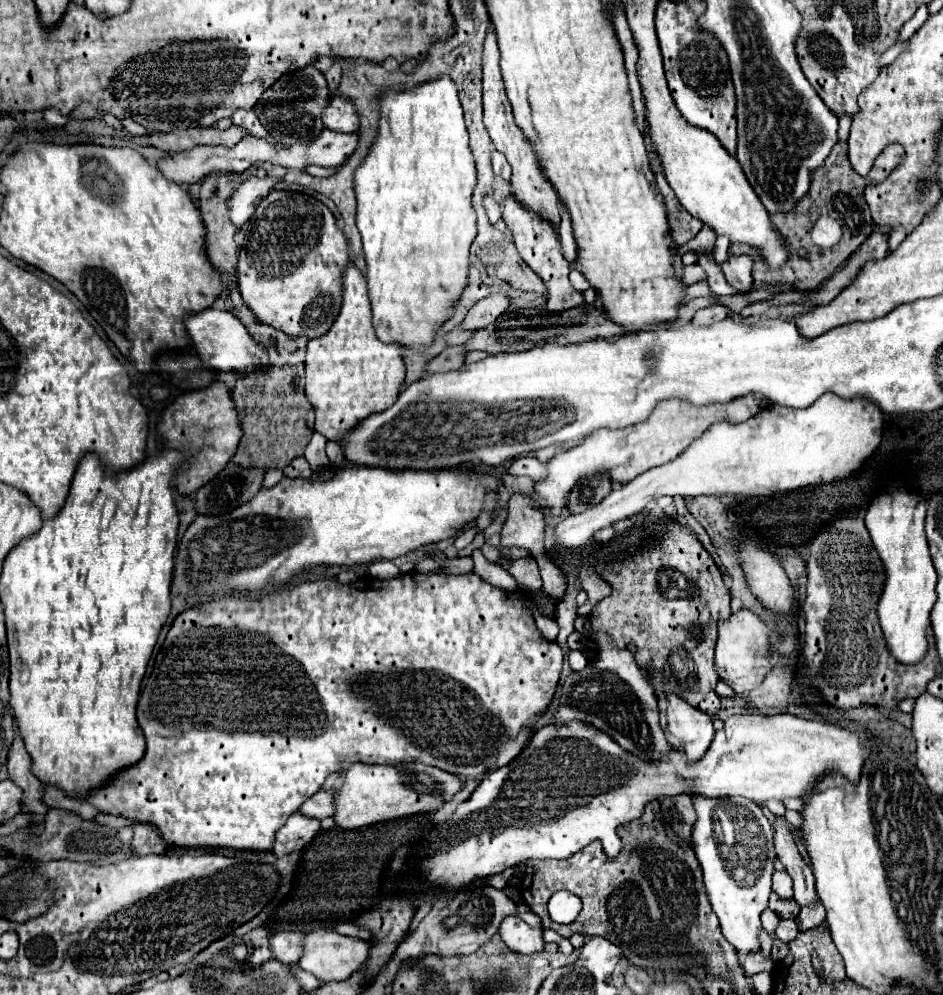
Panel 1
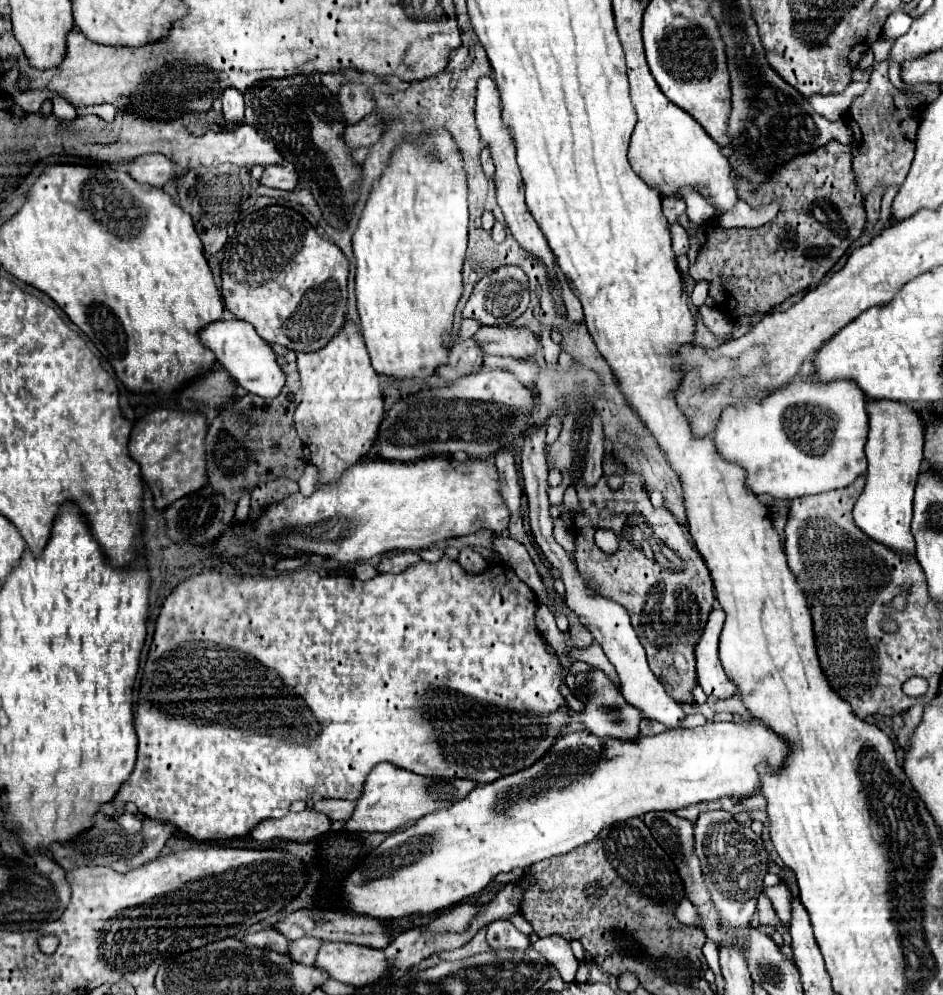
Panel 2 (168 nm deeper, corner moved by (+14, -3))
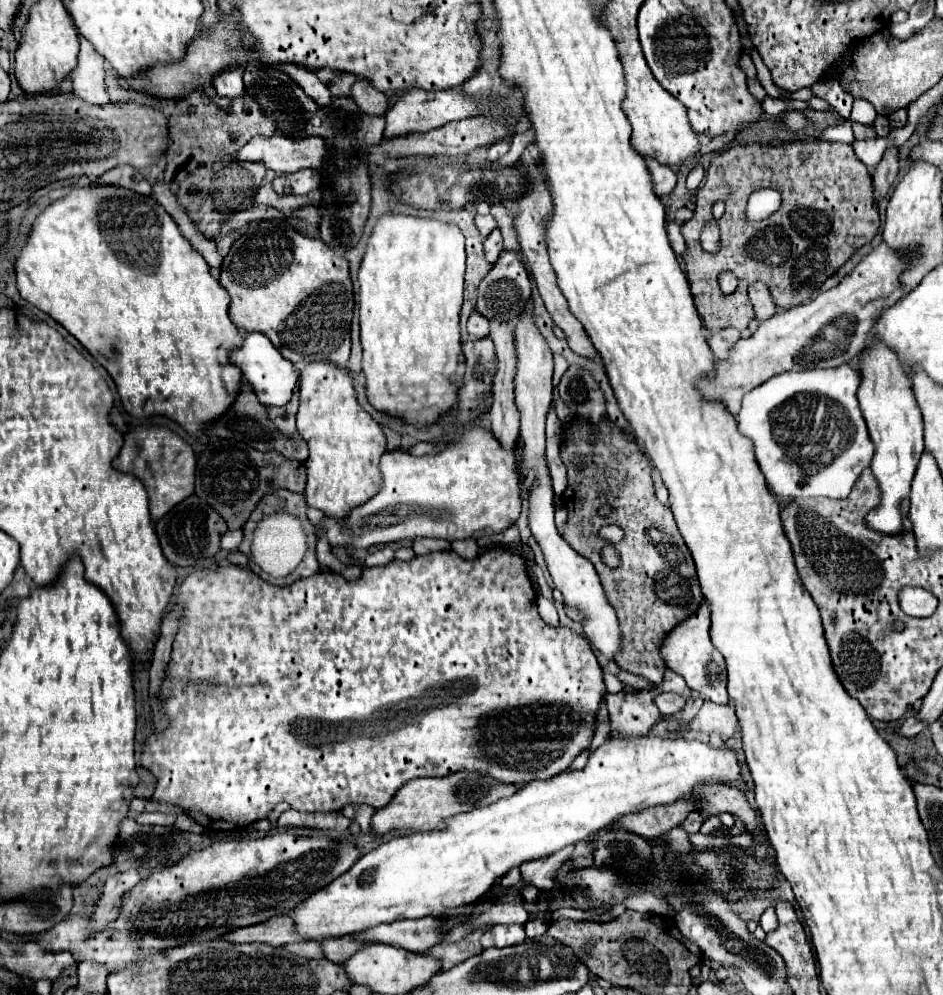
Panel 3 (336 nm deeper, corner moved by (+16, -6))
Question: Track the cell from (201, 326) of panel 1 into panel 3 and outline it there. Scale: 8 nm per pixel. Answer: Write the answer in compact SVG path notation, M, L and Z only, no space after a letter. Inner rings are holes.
M246 333L242 345L230 353L230 361L240 367L244 379L254 387L254 393L262 405L286 405L292 397L292 391L298 385L298 371L294 365L280 355L280 351L270 343L262 333Z

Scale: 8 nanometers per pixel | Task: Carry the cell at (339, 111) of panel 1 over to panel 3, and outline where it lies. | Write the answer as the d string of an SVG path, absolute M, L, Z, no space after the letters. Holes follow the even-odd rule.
M358 79L352 89L350 89L350 99L360 107L362 113L366 115L384 115L388 109L388 99L384 93L376 91L368 81Z

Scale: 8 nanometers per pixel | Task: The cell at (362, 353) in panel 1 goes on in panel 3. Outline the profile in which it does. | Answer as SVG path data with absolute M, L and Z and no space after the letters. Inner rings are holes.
M330 361L308 363L300 371L300 409L296 415L296 425L300 437L308 443L310 455L306 459L308 485L304 491L306 503L324 511L330 517L344 517L354 505L368 501L378 489L378 459L386 451L386 437L382 427L372 419L370 413L362 409L354 389L354 377L348 373L348 367L338 367Z

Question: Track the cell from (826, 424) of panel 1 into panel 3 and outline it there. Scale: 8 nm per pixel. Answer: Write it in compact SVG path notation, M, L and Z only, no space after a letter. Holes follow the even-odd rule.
M844 363L832 369L816 367L780 373L744 395L742 407L736 415L738 431L752 439L760 471L768 489L776 497L848 497L852 485L870 465L874 455L874 445L868 437L868 429L856 399L858 387L860 373ZM818 405L822 405L822 415L816 415Z

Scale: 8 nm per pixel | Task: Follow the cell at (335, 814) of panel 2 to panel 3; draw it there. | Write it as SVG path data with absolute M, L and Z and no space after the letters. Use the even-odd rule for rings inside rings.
M346 805L344 809L340 809L340 813L342 813L344 817L348 817L348 819L360 823L362 831L368 831L368 827L370 827L370 817L372 817L372 813L374 813L374 807L370 807L370 805Z

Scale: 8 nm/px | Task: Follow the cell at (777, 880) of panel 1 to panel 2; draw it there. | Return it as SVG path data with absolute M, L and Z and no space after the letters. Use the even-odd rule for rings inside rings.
M766 892L766 894L768 894L768 898L774 904L774 910L776 910L778 920L784 926L788 926L790 914L792 914L792 894L790 892Z

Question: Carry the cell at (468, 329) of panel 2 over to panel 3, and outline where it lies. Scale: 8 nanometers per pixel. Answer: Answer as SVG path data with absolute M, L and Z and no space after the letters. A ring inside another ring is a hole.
M472 313L468 317L468 335L476 337L476 339L490 335L490 331L488 331L488 319L480 317L478 313Z

